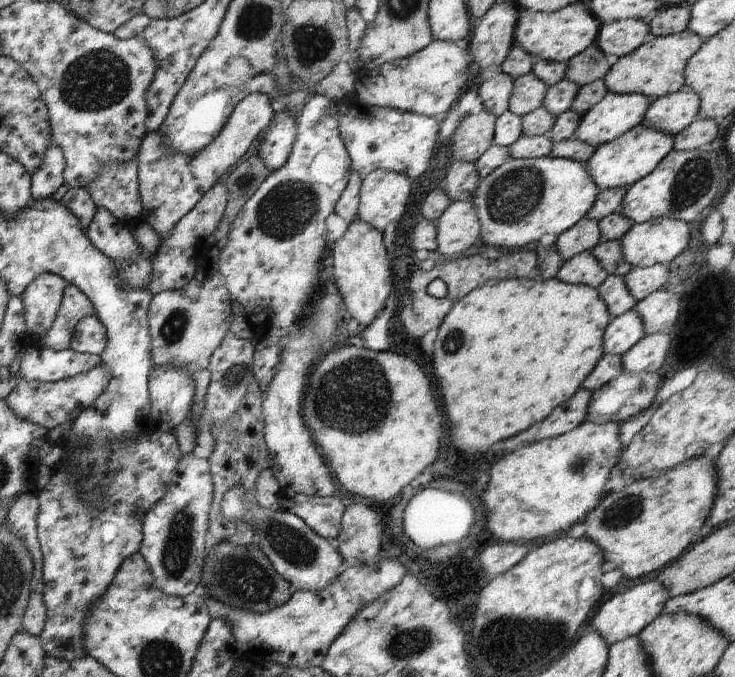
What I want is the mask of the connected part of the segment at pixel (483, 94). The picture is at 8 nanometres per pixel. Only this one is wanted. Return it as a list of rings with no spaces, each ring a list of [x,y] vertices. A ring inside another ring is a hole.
[[[498,72],[486,80],[477,93],[482,98],[484,110],[499,117],[509,110],[509,98],[513,89],[513,78]]]

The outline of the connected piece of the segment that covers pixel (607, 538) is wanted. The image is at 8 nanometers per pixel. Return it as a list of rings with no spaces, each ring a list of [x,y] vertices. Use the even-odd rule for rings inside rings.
[[[696,458],[686,460],[678,467],[669,469],[657,478],[632,480],[621,492],[604,495],[597,508],[587,515],[584,521],[587,530],[584,537],[596,544],[603,553],[605,562],[612,562],[616,569],[622,571],[622,577],[636,580],[646,576],[688,551],[696,540],[704,535],[705,521],[710,515],[717,490],[717,477],[713,461]]]

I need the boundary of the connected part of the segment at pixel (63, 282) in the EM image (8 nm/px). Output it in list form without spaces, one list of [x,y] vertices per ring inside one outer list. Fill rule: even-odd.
[[[44,273],[37,276],[26,287],[26,290],[21,294],[21,299],[24,305],[25,323],[29,335],[39,336],[42,340],[52,328],[67,284],[67,280],[57,274]]]

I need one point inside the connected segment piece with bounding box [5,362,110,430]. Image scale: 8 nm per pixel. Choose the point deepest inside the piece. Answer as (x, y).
(47, 404)

